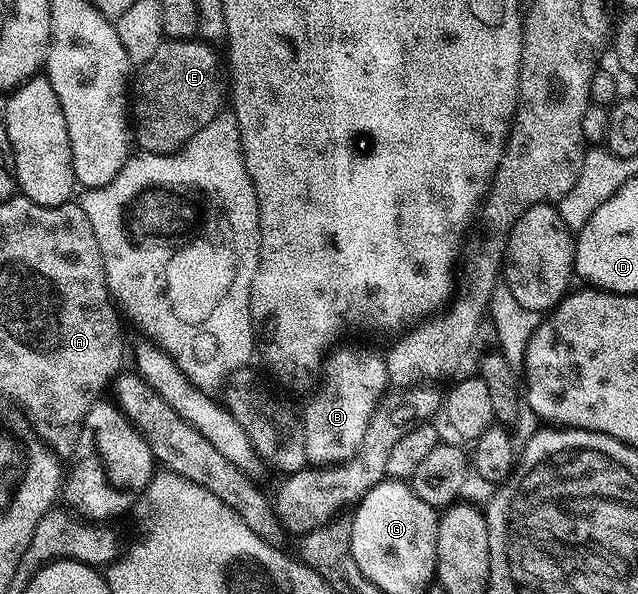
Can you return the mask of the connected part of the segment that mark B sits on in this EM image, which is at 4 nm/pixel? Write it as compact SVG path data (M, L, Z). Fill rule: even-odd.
M337 350L326 359L327 375L323 378L323 387L308 400L303 414L301 410L305 456L308 463L315 468L337 466L340 462L348 462L359 453L361 444L365 440L365 432L369 428L369 420L375 415L376 409L380 405L379 397L389 389L387 363L380 355L378 358L377 355L366 354L363 350Z

